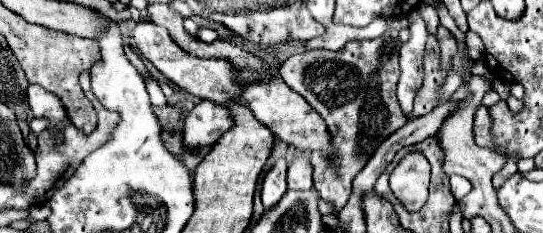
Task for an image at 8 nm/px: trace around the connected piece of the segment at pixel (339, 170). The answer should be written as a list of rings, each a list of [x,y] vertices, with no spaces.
[[[406,16],[387,20],[390,29],[378,39],[350,41],[336,53],[328,49],[300,51],[280,65],[280,75],[286,85],[300,93],[326,121],[332,137],[332,155],[324,157],[320,151],[312,151],[308,157],[314,167],[314,187],[322,199],[334,203],[336,211],[348,201],[352,179],[364,169],[376,147],[408,123],[396,99],[396,83],[400,73],[398,33],[407,28],[409,22]]]

